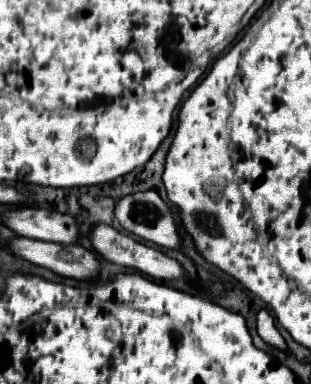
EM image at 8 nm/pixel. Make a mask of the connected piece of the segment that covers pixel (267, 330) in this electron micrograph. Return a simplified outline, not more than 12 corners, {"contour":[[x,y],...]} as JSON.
{"contour":[[267,308],[257,314],[257,332],[267,344],[287,350]]}

